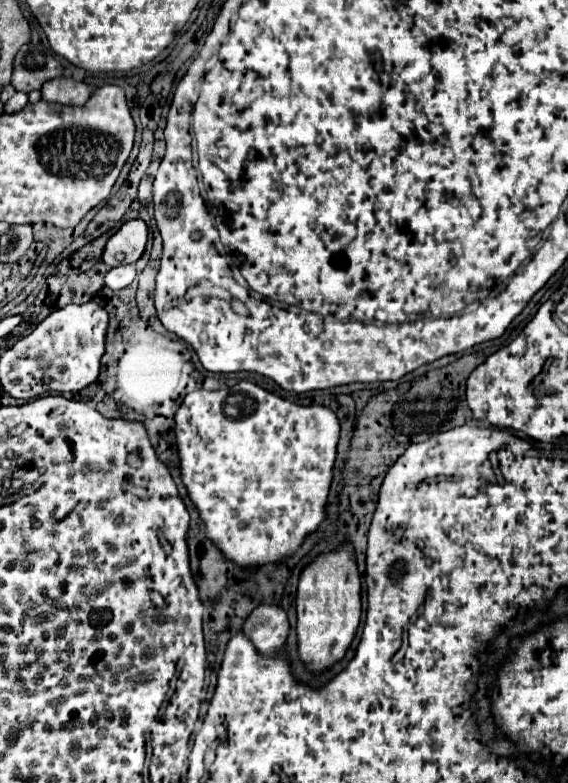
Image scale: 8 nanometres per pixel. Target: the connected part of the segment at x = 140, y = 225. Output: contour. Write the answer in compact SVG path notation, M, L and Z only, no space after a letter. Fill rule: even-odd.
M133 219L121 225L121 229L107 241L103 251L103 263L111 269L117 265L135 263L147 243L147 225L141 219Z

